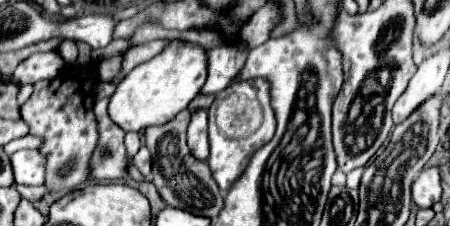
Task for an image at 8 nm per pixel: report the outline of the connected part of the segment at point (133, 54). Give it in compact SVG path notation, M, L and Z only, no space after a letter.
M162 39L162 41L150 41L150 43L136 45L136 47L128 49L128 51L124 53L124 61L122 63L120 75L118 75L116 79L113 79L112 83L117 85L128 73L130 73L130 71L132 71L132 69L134 69L134 67L136 67L136 65L138 65L138 63L148 61L150 57L154 57L156 53L160 53L166 45L168 45L168 41Z

